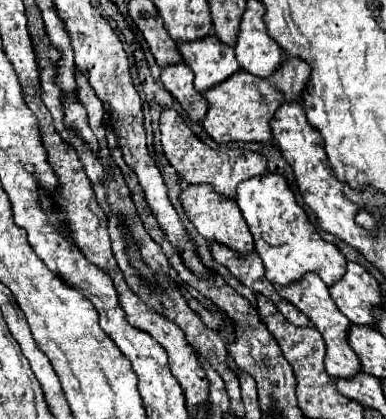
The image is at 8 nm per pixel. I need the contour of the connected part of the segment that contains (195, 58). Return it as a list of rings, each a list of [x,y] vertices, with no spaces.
[[[214,34],[200,38],[200,42],[182,42],[178,48],[184,62],[194,72],[194,86],[198,92],[206,92],[240,70],[234,48],[222,46],[220,38]]]

